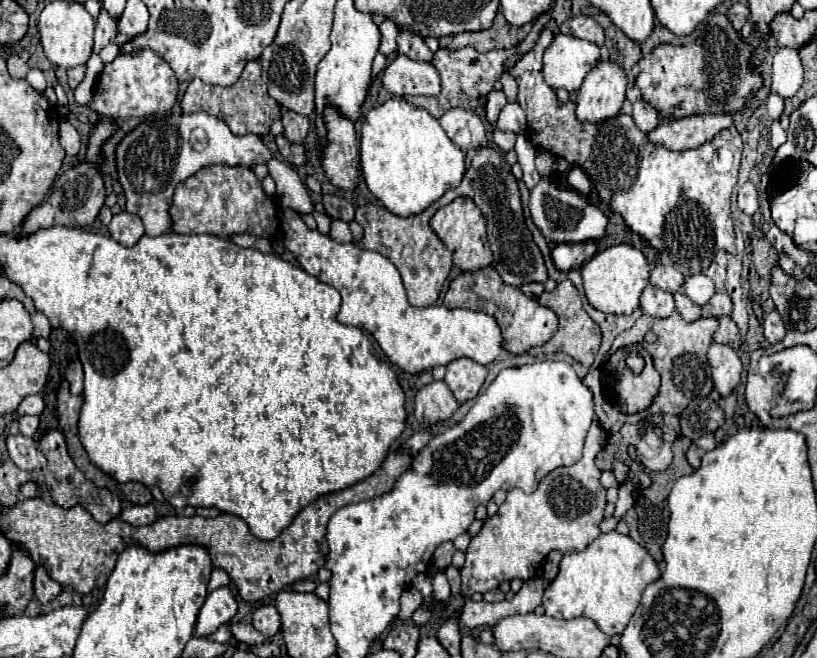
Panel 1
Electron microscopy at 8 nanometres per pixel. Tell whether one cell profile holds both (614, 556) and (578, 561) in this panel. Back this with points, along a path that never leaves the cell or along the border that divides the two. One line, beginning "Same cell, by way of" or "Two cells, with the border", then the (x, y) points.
Same cell, by way of (596, 559)

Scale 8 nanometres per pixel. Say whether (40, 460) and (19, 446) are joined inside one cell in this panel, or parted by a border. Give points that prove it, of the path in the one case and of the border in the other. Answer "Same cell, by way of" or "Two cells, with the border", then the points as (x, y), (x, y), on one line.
Same cell, by way of (31, 450)

